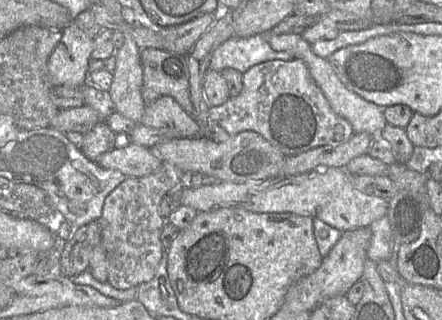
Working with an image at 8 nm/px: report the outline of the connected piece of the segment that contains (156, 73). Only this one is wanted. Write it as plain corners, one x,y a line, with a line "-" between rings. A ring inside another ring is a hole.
162,49
140,50
143,69
142,97
145,107
159,97
170,96
185,112
193,115
188,55

